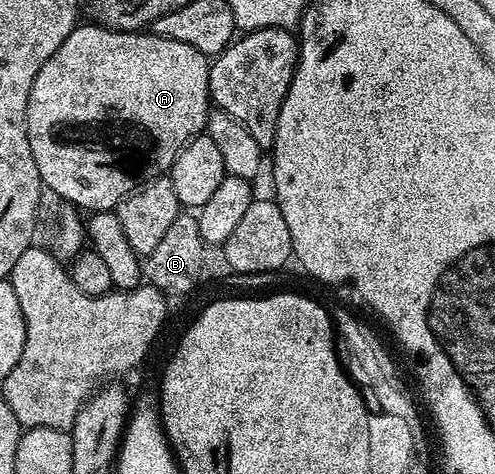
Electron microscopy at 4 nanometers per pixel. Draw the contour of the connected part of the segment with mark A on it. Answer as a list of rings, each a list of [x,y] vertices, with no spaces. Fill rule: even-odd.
[[[79,24],[74,27],[68,40],[48,56],[48,64],[36,72],[36,80],[32,80],[32,92],[28,96],[28,112],[26,127],[28,128],[28,144],[32,148],[32,156],[36,160],[36,168],[40,172],[40,180],[47,191],[59,194],[71,207],[82,212],[114,210],[118,203],[130,195],[136,187],[151,179],[163,177],[169,171],[176,156],[198,134],[206,129],[206,118],[212,109],[210,97],[210,64],[211,59],[201,54],[192,44],[180,44],[180,40],[165,38],[153,32],[131,32],[129,30],[109,30],[97,24]]]

